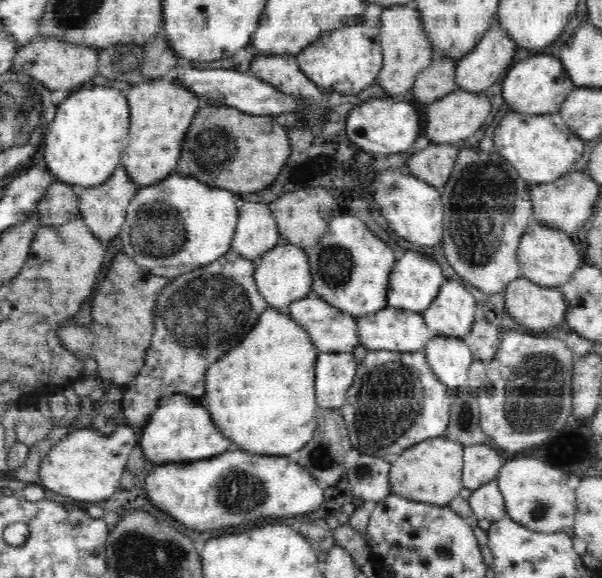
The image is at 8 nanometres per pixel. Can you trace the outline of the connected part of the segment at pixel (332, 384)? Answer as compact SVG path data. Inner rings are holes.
M319 352L315 369L315 396L320 409L338 409L346 403L357 365L353 352Z

